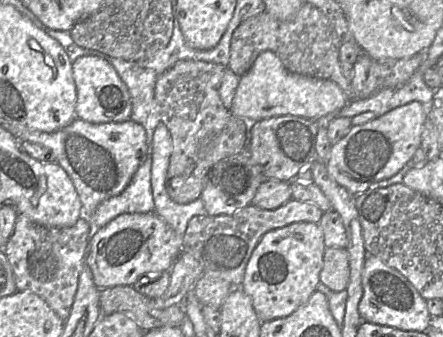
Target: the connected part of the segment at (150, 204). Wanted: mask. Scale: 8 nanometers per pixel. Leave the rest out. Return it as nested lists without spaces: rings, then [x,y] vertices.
[[[149,154],[139,166],[126,188],[104,200],[89,219],[92,235],[99,228],[124,213],[147,213],[155,210],[151,188],[152,157]]]

